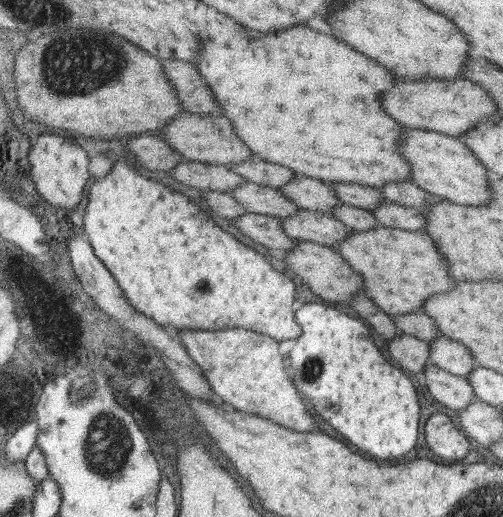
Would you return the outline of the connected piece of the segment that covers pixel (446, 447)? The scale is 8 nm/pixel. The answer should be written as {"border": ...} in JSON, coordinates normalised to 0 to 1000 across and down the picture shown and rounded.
{"border":[[[869,799],[847,818],[847,853],[861,876],[877,880],[881,896],[917,888],[932,872],[932,857],[920,838],[901,822],[887,801]]]}

